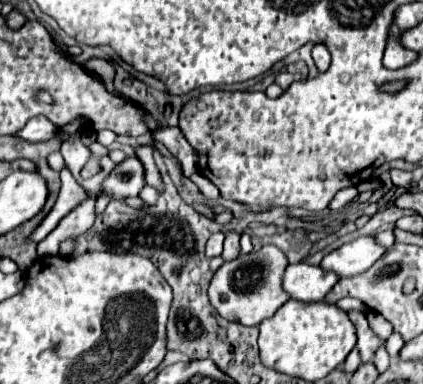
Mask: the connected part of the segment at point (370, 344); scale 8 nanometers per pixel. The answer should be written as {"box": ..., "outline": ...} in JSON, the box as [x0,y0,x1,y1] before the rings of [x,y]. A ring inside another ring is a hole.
{"box":[348,312,382,362],"outline":[[[348,312],[348,316],[350,316],[352,324],[356,326],[356,334],[358,334],[358,344],[356,344],[356,348],[360,350],[362,362],[372,360],[372,356],[374,356],[376,348],[382,344],[382,340],[370,330],[368,320],[366,320],[364,314],[360,314],[360,312]],[[362,348],[366,348],[366,350],[362,350]]]}

